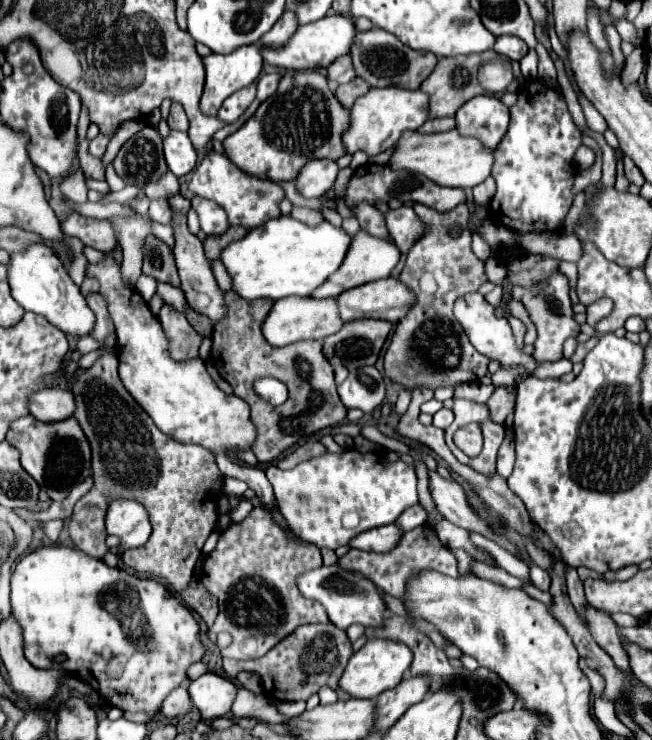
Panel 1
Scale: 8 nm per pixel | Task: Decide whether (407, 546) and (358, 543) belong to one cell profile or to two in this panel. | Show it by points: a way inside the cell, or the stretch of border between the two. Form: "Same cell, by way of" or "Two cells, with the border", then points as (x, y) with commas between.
Two cells, with the border (351, 548), (385, 553), (391, 551), (396, 546), (403, 532)

